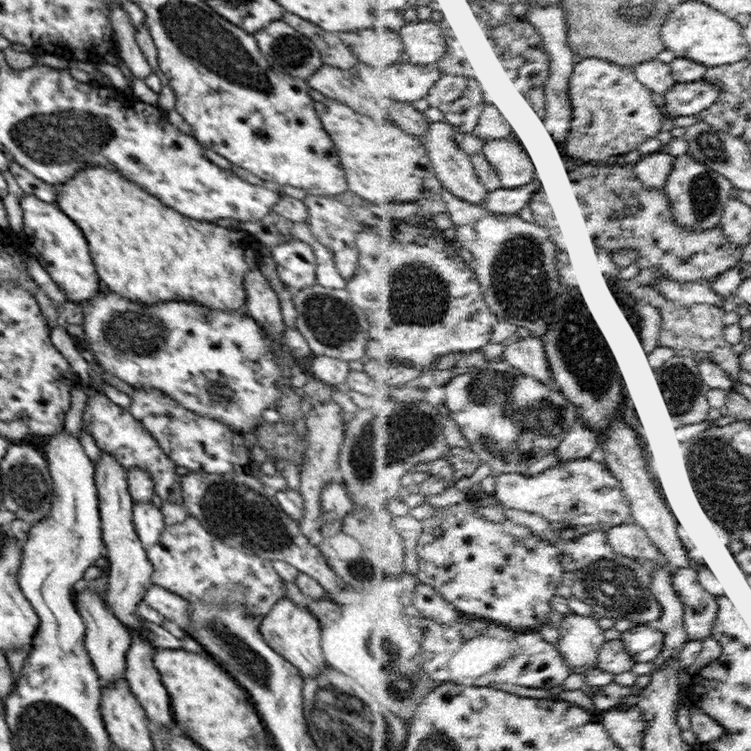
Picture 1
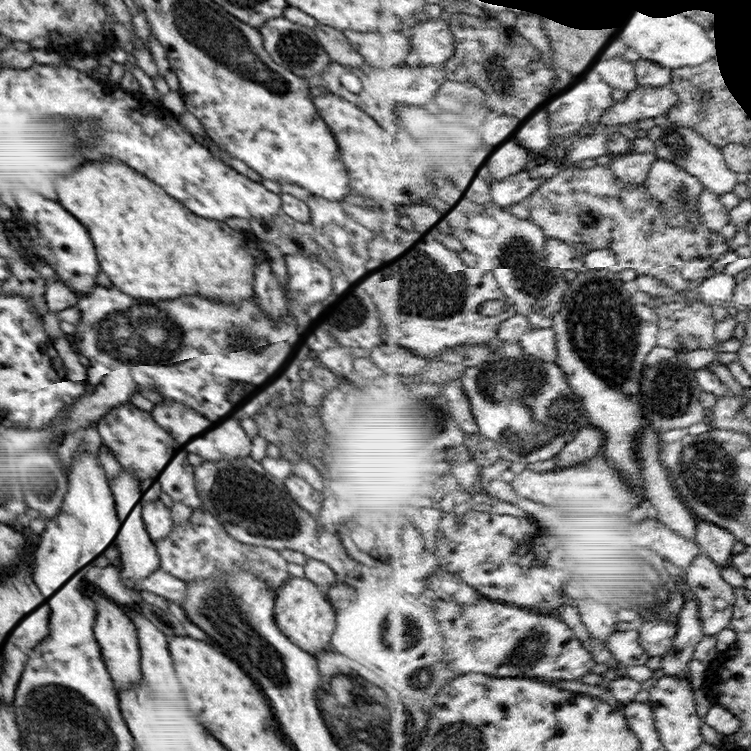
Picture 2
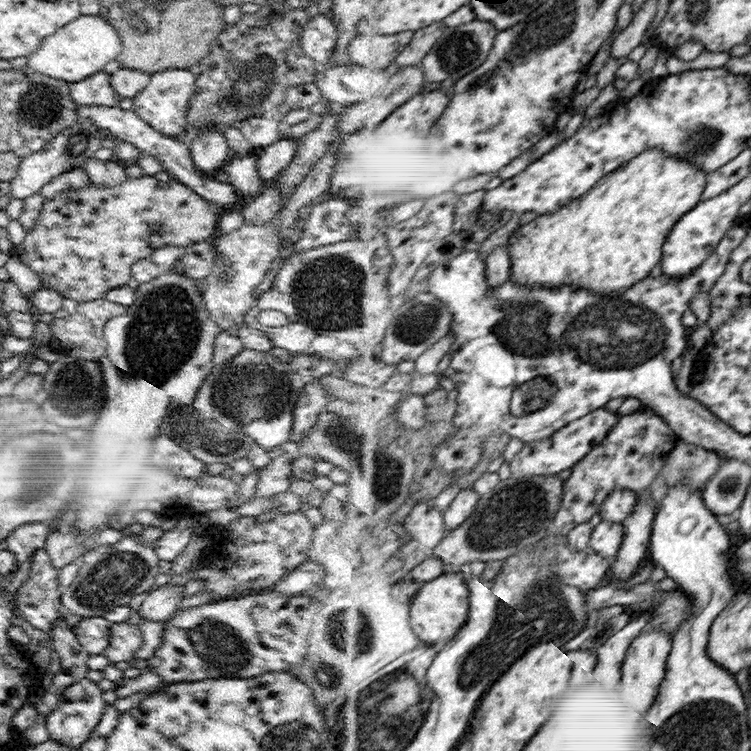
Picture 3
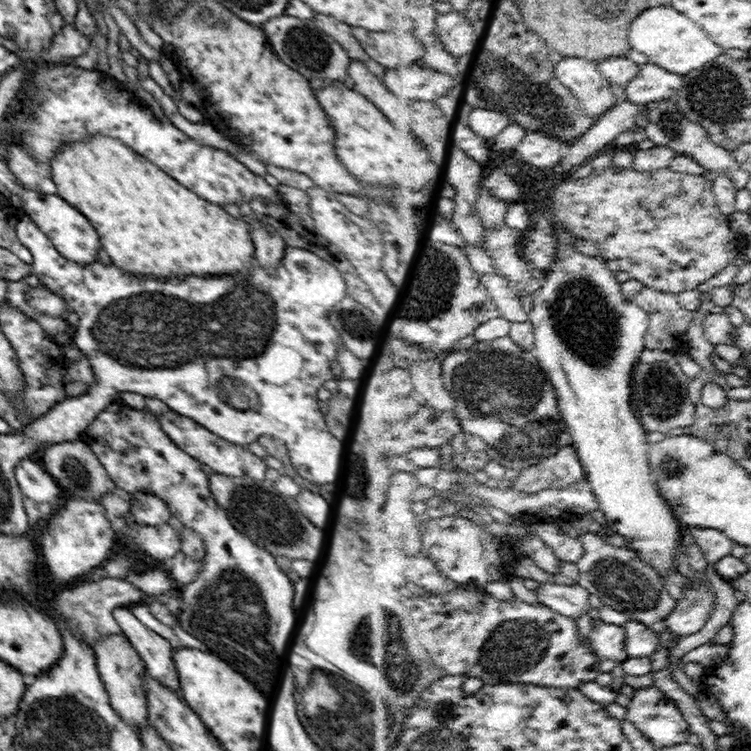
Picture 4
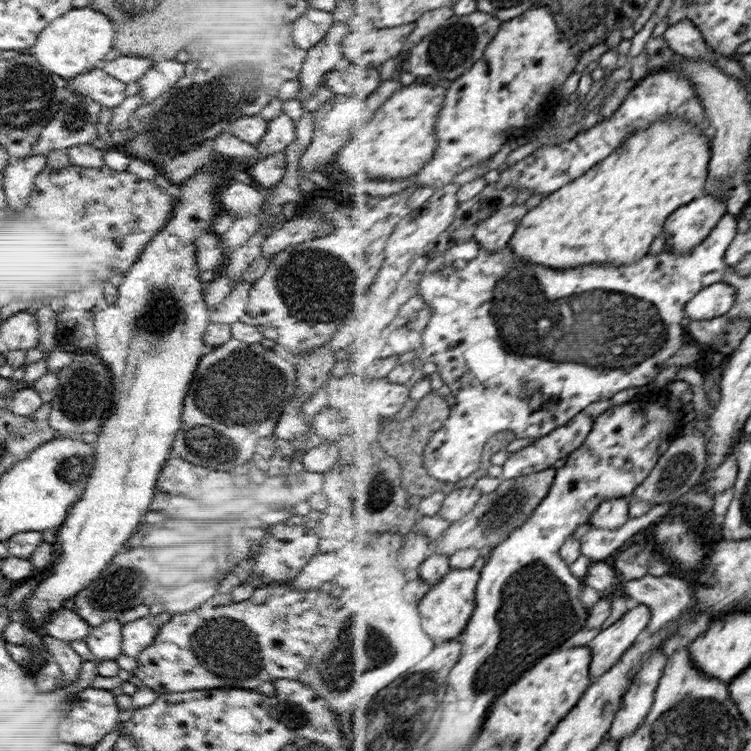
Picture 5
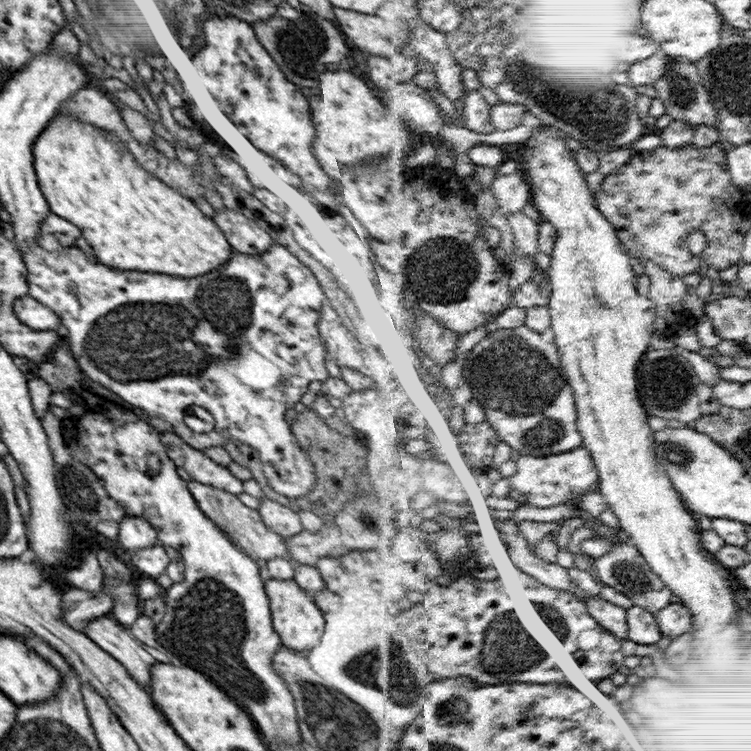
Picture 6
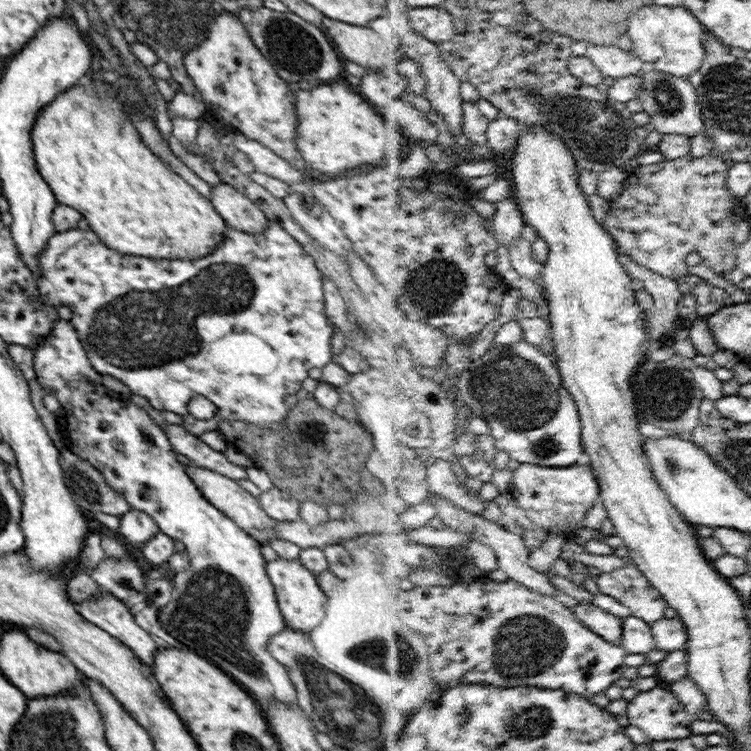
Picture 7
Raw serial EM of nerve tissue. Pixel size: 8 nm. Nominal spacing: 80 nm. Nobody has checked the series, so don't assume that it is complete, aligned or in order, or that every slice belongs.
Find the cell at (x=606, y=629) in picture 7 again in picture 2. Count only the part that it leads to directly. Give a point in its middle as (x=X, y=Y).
(x=626, y=647)

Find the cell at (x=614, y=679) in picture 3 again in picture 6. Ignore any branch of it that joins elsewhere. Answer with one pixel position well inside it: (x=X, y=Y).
(x=108, y=634)

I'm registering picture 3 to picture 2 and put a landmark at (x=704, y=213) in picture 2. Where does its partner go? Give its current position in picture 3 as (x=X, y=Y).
(x=42, y=222)

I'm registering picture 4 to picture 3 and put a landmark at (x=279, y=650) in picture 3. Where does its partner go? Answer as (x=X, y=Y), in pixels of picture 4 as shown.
(x=452, y=653)

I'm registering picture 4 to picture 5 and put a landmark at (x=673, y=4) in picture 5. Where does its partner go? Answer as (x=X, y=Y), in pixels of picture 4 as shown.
(x=80, y=5)

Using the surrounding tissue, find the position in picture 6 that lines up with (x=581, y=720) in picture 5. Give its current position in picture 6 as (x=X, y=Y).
(x=163, y=735)

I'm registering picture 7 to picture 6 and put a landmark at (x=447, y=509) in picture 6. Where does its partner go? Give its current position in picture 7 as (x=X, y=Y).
(x=454, y=516)

